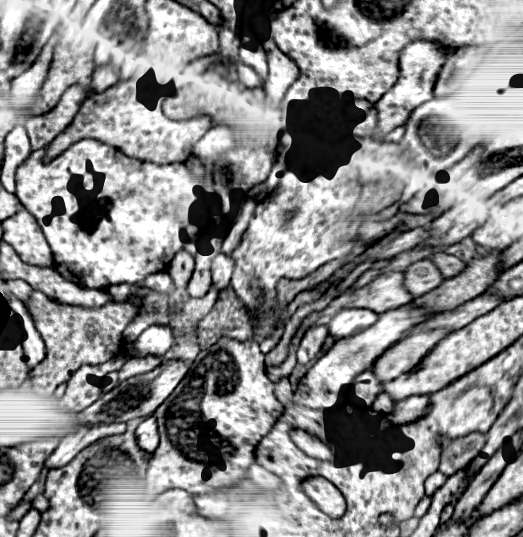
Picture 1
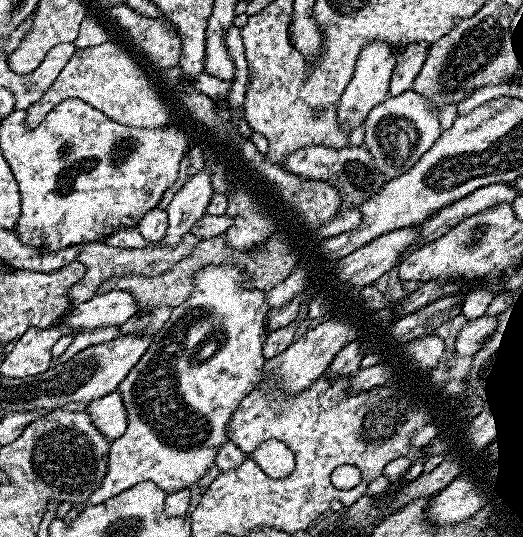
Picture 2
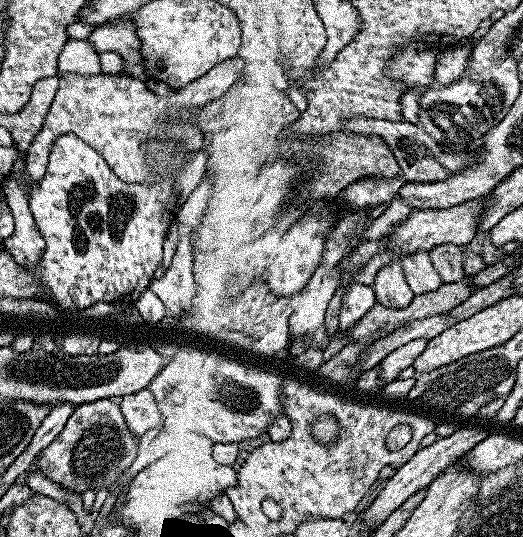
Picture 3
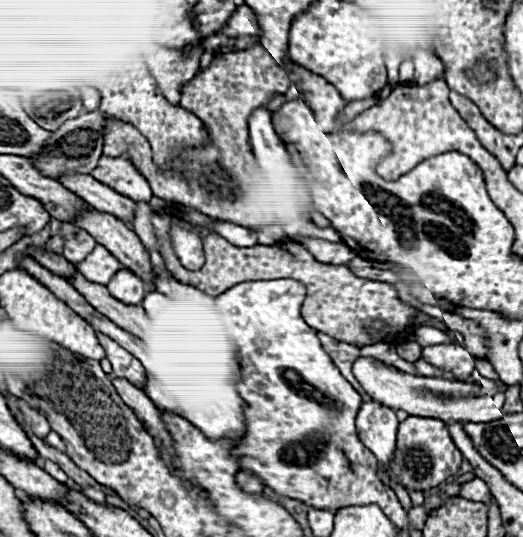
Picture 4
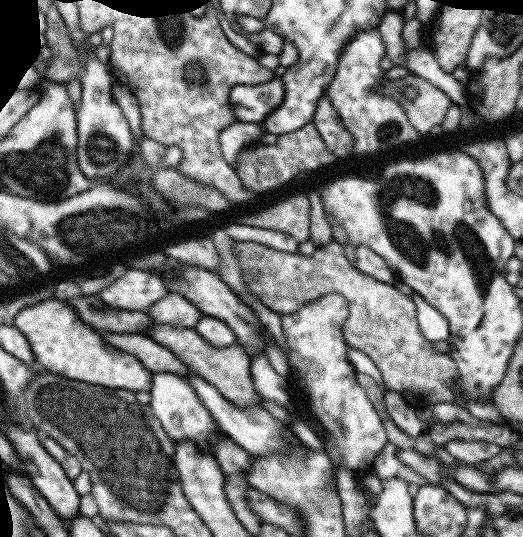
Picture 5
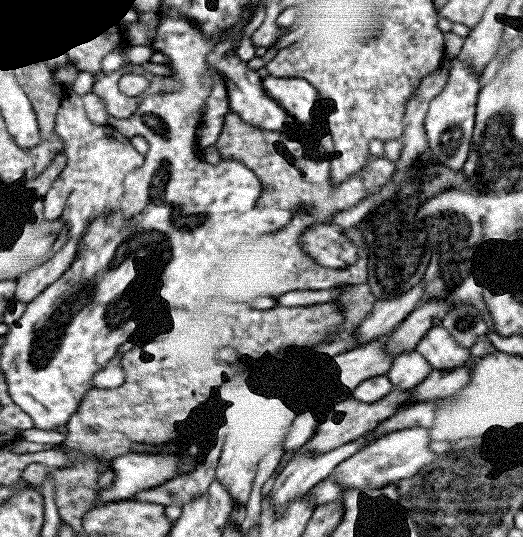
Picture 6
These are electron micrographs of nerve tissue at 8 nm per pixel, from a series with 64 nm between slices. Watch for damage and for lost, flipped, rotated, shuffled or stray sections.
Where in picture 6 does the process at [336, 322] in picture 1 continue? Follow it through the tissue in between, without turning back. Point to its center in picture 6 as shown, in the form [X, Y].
[410, 369]

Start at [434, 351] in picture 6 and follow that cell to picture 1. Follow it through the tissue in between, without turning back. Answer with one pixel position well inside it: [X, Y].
[383, 293]

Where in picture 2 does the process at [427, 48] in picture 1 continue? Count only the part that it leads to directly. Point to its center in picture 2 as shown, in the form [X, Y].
[370, 86]

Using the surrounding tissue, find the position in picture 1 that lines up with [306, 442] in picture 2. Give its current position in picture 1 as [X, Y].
[354, 484]

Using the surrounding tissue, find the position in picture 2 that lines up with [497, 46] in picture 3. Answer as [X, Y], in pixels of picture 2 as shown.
[450, 51]

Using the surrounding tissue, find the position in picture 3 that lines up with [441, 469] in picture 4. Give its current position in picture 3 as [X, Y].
[65, 462]

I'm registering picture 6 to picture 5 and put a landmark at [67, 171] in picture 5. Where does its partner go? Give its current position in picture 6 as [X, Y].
[473, 168]

